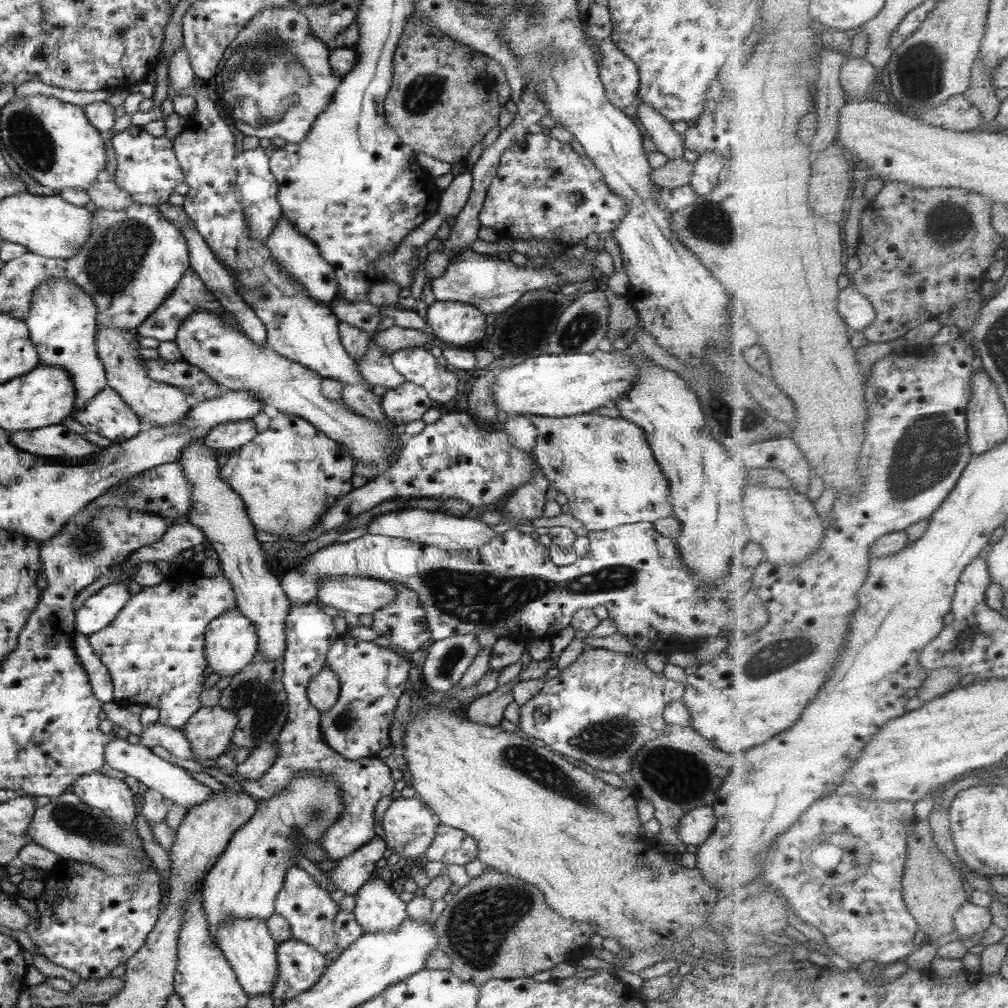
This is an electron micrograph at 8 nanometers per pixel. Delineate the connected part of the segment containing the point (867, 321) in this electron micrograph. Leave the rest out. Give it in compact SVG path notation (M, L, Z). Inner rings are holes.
M854 285L841 292L839 307L852 332L864 333L878 316L878 309L873 300Z

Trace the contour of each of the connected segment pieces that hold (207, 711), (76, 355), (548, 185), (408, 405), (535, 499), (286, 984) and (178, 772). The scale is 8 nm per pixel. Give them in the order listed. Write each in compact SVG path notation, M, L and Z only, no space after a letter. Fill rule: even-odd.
M220 706L199 708L182 728L197 762L224 755L238 721L235 712Z
M50 277L49 281L39 284L32 295L28 314L23 320L38 352L39 364L54 365L71 374L76 391L72 418L75 410L82 410L89 400L107 387L106 371L95 345L96 315L97 304L82 287L66 277Z
M542 131L526 134L524 145L514 144L502 152L498 170L487 188L483 203L478 214L480 226L495 230L499 239L547 238L560 241L567 247L578 245L590 234L614 231L630 212L625 200L608 188L605 180L602 180L602 173L586 154L580 156L574 152L571 144L562 144Z
M404 381L396 388L380 390L380 406L384 414L396 425L420 420L426 410L432 408L429 394L417 384Z
M537 466L533 472L533 477L526 484L515 488L507 496L508 502L505 509L516 518L523 518L524 520L540 518L544 512L548 488L548 479L539 471Z
M294 938L277 943L277 971L271 988L273 998L294 998L312 988L330 964L326 956Z
M113 738L107 742L105 748L105 764L125 772L127 776L134 776L138 782L146 784L150 789L161 792L164 798L172 800L174 803L184 806L187 810L190 807L203 803L211 797L213 793L210 787L196 781L190 772L182 767L162 759L152 752L152 749L144 745L133 745L127 739Z

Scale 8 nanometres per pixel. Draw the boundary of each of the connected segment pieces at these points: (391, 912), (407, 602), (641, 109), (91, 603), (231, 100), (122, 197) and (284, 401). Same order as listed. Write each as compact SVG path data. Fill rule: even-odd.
M371 876L353 896L353 913L365 932L390 932L409 918L406 902L380 877Z
M388 581L386 584L390 584L396 590L396 597L390 605L378 612L372 612L373 624L371 628L376 630L380 637L386 637L392 641L391 648L413 653L424 644L430 643L430 630L427 624L426 612L420 604L418 595L408 586L396 581Z
M636 101L638 109L637 121L644 126L644 132L656 144L657 152L664 154L668 160L683 158L684 142L683 136L673 128L673 123L666 120L660 112L650 108L648 104Z
M134 573L124 575L124 578L120 578L118 582L108 584L99 593L90 596L84 605L75 611L76 631L90 637L110 626L132 597L126 586L132 581L134 581Z
M266 7L257 12L227 46L217 65L215 76L207 82L217 108L230 120L242 136L267 138L275 143L302 143L314 125L318 114L324 112L340 85L340 76L332 72L329 61L333 44L326 44L313 33L303 10L290 7Z
M105 177L97 180L86 192L91 198L96 209L122 211L133 204L133 198L129 192L123 191L116 183Z
M194 311L186 320L182 319L180 326L173 341L177 344L183 360L202 369L220 387L224 386L228 390L253 392L261 400L263 406L274 406L280 412L306 419L328 438L342 444L354 460L373 464L377 468L378 475L386 472L393 465L394 456L391 455L391 450L387 447L393 446L391 426L359 415L340 399L326 398L320 385L323 376L315 370L280 356L270 348L267 342L255 343L242 329L227 325L227 322L220 315L210 311Z

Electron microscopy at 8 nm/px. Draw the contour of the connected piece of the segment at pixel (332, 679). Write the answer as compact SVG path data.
M326 663L308 684L308 699L320 712L332 708L339 698L339 678Z

